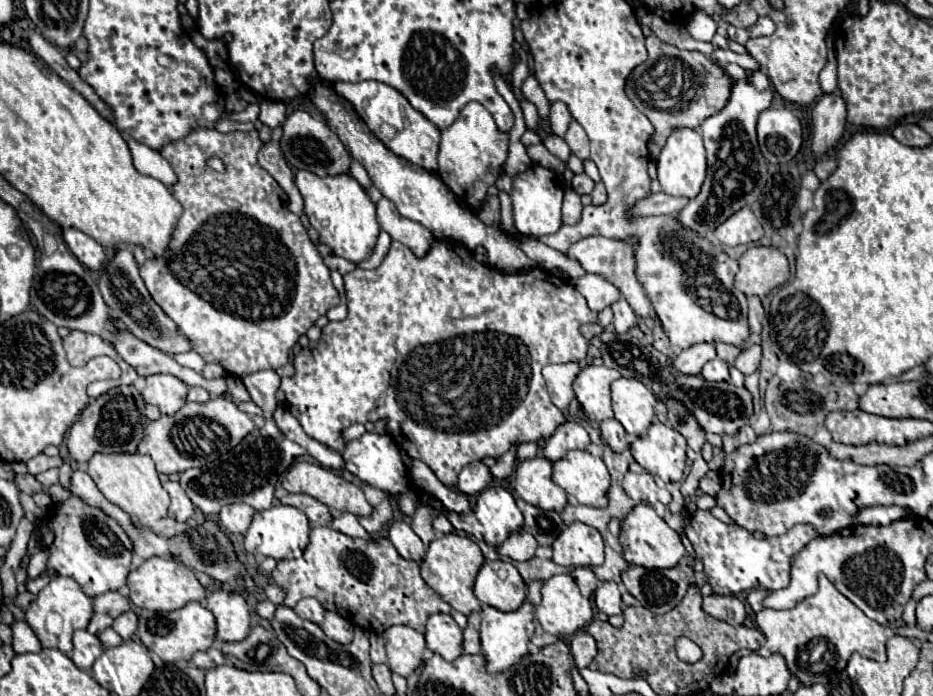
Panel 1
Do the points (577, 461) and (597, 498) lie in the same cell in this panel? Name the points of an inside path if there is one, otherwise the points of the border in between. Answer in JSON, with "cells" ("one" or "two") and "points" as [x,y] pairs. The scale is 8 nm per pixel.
{"cells":"one","points":[[584,485]]}

